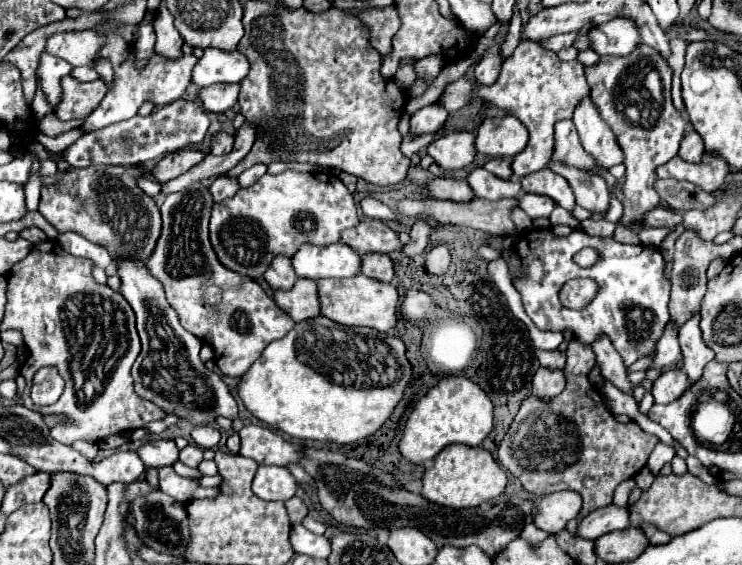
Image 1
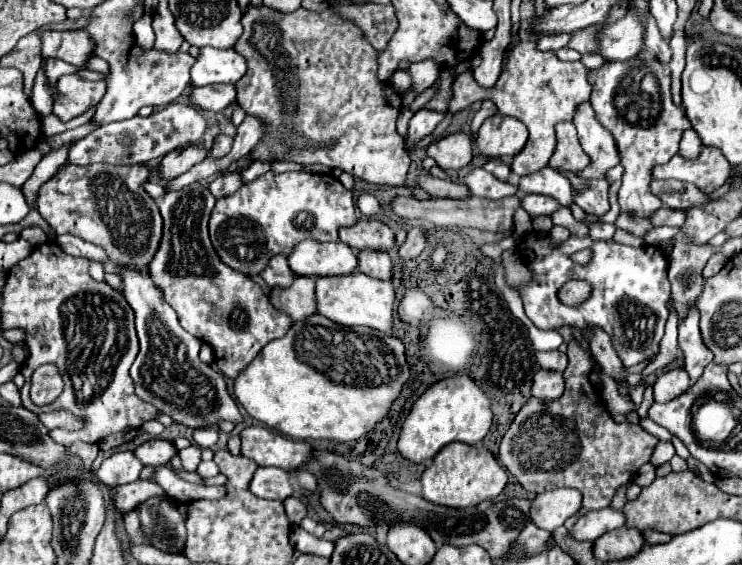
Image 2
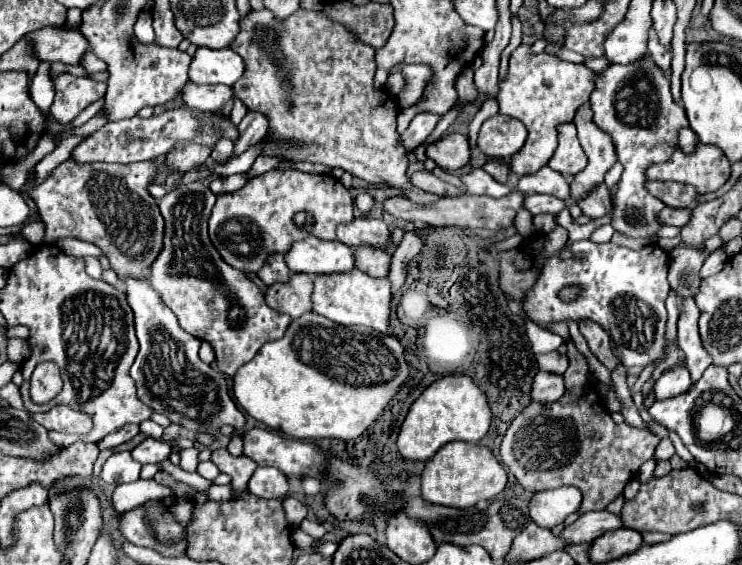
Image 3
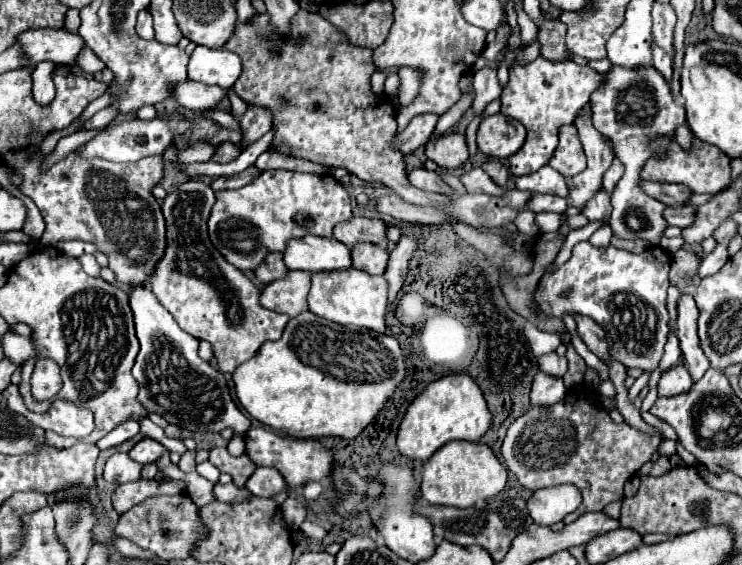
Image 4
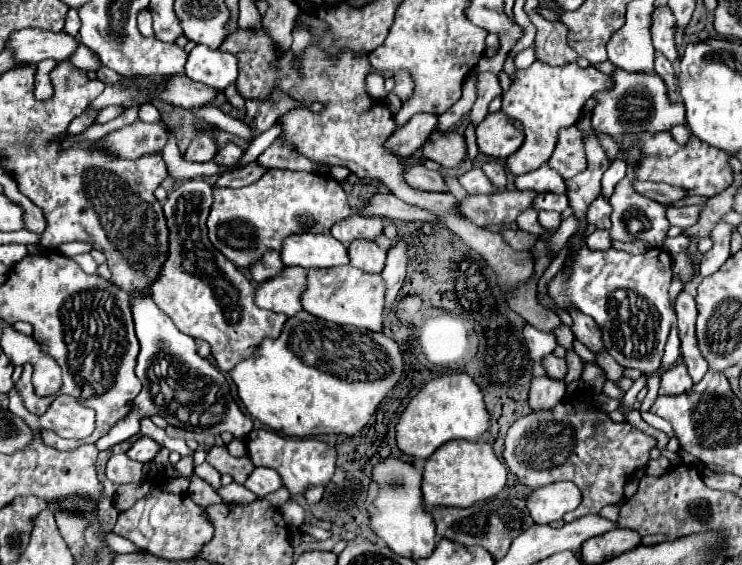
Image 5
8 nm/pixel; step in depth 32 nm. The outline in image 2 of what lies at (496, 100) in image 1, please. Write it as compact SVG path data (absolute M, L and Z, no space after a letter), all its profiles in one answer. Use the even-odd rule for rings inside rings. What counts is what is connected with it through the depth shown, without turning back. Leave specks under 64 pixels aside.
M520 40L520 44L510 52L496 88L480 88L468 70L460 74L452 82L452 100L448 102L448 112L458 112L476 100L492 100L500 114L514 116L524 122L530 138L512 160L512 172L524 176L548 166L556 146L554 126L562 120L572 120L576 108L590 98L590 92L592 86L588 84L588 68L582 62L562 62L554 52L538 50L536 42Z

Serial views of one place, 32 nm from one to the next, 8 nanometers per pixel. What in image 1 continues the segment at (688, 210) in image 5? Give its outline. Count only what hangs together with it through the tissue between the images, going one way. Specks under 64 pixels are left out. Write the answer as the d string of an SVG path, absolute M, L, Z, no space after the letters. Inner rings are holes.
M656 208L652 212L648 212L648 216L644 216L644 224L648 224L650 228L660 228L660 226L668 226L674 228L676 224L682 222L682 214L680 212L672 212L666 208Z

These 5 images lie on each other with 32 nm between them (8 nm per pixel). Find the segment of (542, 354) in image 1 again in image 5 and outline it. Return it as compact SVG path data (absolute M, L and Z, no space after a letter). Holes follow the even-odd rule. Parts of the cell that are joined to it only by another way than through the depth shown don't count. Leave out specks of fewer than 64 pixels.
M548 354L546 358L542 358L542 366L544 366L546 374L556 380L562 380L566 376L566 360L564 358L556 358L554 354Z

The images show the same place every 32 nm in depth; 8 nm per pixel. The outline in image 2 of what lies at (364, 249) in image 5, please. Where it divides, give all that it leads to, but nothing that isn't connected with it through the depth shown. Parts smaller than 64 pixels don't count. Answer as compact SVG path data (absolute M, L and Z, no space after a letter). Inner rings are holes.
M376 250L358 252L358 270L378 280L392 280L392 264L386 252L376 252Z

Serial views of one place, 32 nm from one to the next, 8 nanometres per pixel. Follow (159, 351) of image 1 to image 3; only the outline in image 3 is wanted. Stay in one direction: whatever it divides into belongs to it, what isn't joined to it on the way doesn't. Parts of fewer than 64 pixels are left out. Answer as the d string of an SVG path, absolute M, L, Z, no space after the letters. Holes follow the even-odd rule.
M128 278L124 284L128 304L136 316L136 336L140 342L140 352L130 368L138 398L156 412L166 414L174 424L194 432L202 432L202 426L206 432L218 430L222 424L242 428L246 418L232 402L224 374L198 358L200 340L180 328L174 312L162 304L158 292L146 278Z

